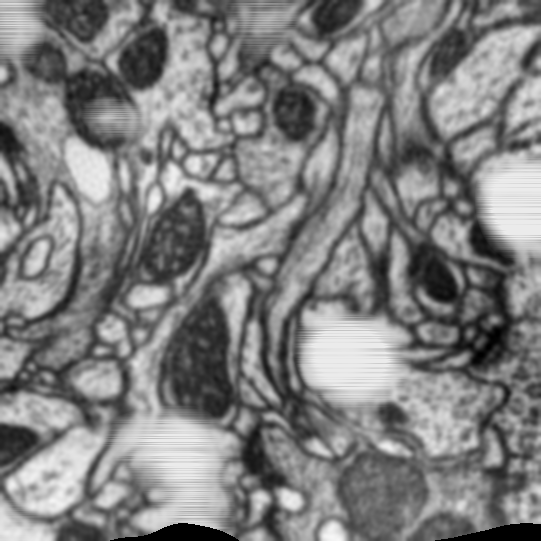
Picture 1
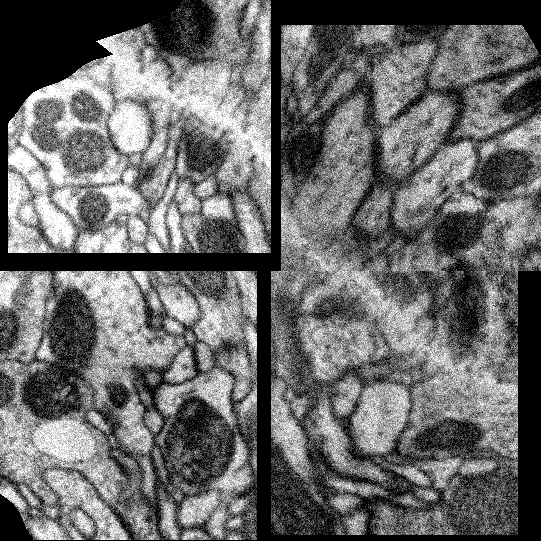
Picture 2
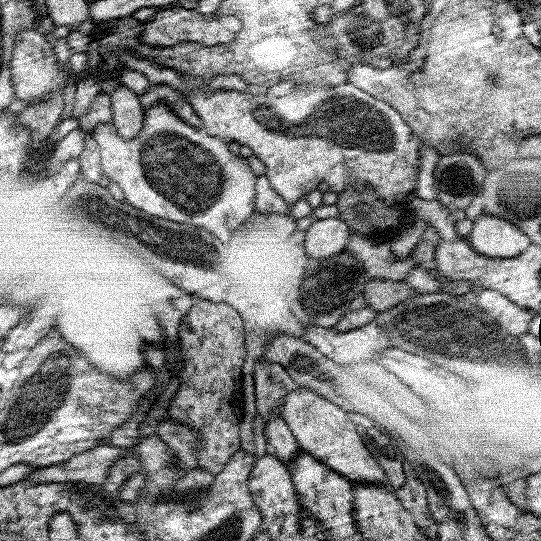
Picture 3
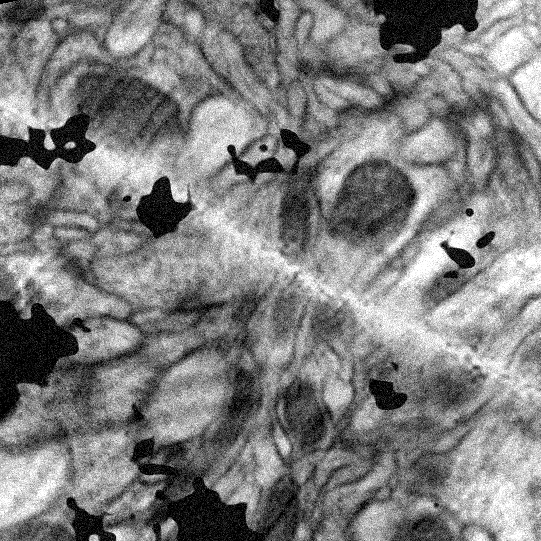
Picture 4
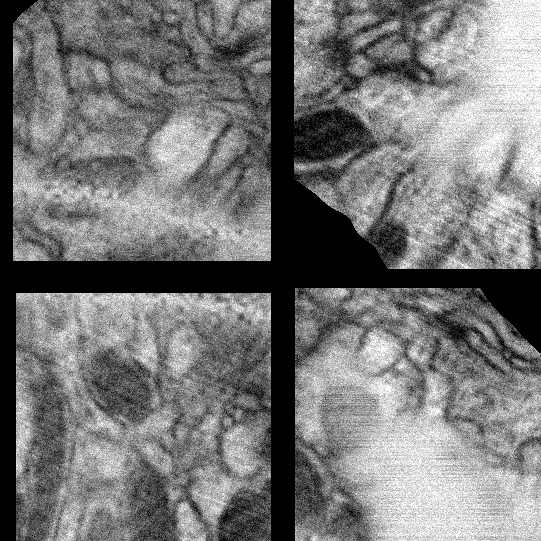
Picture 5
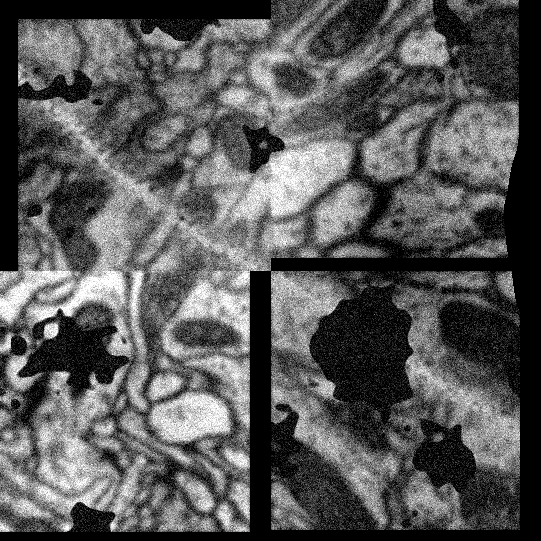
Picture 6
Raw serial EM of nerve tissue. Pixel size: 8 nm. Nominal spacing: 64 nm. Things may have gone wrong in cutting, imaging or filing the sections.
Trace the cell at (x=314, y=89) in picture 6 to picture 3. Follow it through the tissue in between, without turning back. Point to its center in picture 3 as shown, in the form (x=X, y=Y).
(x=360, y=346)

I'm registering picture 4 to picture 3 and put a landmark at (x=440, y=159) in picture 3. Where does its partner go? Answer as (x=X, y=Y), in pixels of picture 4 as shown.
(x=444, y=454)

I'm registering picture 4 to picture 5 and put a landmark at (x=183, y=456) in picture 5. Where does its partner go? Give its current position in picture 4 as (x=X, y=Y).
(x=326, y=503)

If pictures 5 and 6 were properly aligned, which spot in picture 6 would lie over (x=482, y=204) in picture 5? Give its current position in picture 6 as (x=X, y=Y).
(x=397, y=173)

